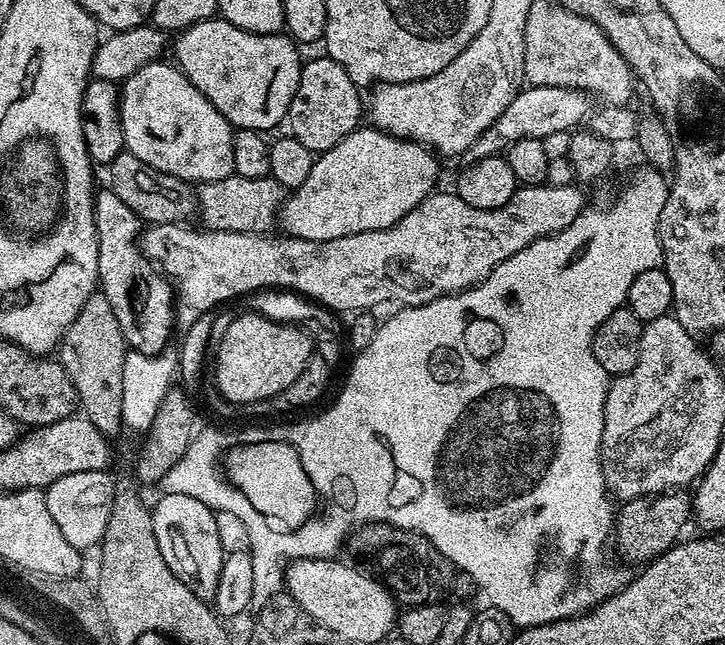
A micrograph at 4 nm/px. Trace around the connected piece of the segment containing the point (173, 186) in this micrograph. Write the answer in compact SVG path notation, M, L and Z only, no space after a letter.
M127 150L120 152L114 162L106 166L108 172L107 187L112 189L134 214L145 225L153 224L184 224L197 215L196 196L189 181L179 180L177 176L166 174L162 170L154 170L154 166L146 166L142 158L134 158Z

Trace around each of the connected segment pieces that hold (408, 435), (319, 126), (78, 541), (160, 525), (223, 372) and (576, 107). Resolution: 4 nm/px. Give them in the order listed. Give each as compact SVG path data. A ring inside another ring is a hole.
M644 166L641 172L633 174L620 200L614 201L609 208L585 207L580 216L574 218L570 226L566 226L566 230L530 242L530 246L506 258L506 262L494 269L482 284L452 296L443 296L429 304L413 304L396 310L385 324L383 321L377 327L373 341L355 353L356 361L348 372L344 389L337 394L328 412L315 417L312 428L298 429L292 442L249 444L235 453L237 464L236 469L230 472L231 479L238 482L250 502L258 502L258 498L274 498L276 504L276 508L268 508L268 516L274 518L273 524L252 524L252 535L246 538L254 562L253 609L259 610L266 606L266 602L270 602L270 598L281 591L285 583L285 567L293 559L294 552L280 552L280 544L294 544L294 529L297 526L328 524L328 540L320 540L320 548L333 548L339 553L352 535L354 522L384 515L389 515L399 528L420 528L436 537L440 547L447 552L446 558L452 563L453 569L470 574L483 598L485 596L488 599L485 601L491 607L505 612L517 629L550 624L555 620L569 620L601 604L628 583L629 573L624 573L616 564L608 565L608 552L604 549L610 544L614 532L614 504L609 499L610 493L600 461L604 407L610 377L606 370L602 370L602 366L598 366L598 358L594 358L592 339L598 326L602 326L602 322L606 322L606 318L610 318L610 314L614 314L614 310L627 301L630 282L634 282L642 270L661 267L664 255L658 238L658 218L662 214L662 206L666 206L668 185L665 173ZM306 470L311 470L312 476L304 476Z
M326 54L319 55L301 63L298 90L294 90L294 98L286 117L287 131L313 154L329 152L331 148L338 146L338 142L342 142L342 138L346 138L346 134L362 124L361 89L350 78L350 74L346 74L342 66L338 66L338 62L334 62Z
M98 470L82 474L66 474L66 478L58 478L53 484L49 484L44 492L50 518L54 518L58 530L62 530L62 538L66 538L70 546L81 550L95 549L104 536L106 522L110 522L114 495L112 480L108 475L107 471Z
M164 494L152 508L154 538L158 538L158 550L166 558L166 566L190 591L208 602L218 590L218 574L222 574L222 562L226 547L220 541L220 524L217 513L212 512L202 502L184 494Z
M241 311L233 315L230 328L222 338L218 347L217 362L215 365L215 381L219 395L232 404L256 404L259 400L268 400L271 396L279 397L302 374L306 362L314 355L313 337L303 327L293 323L280 323L268 317L261 316L259 312Z
M524 86L517 92L516 97L498 114L498 118L475 142L465 150L462 160L465 165L478 162L482 158L501 155L502 149L522 138L545 140L550 134L572 132L579 129L587 121L593 111L594 104L589 93L579 92L577 88L562 86Z

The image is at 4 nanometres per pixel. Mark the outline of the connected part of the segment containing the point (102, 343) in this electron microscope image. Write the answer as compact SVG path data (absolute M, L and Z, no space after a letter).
M93 294L78 310L74 322L65 330L58 345L60 365L70 374L74 382L76 399L83 415L88 417L98 430L112 438L124 423L122 414L122 368L124 356L130 351L124 342L124 335L110 310L103 294Z

